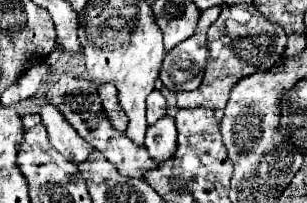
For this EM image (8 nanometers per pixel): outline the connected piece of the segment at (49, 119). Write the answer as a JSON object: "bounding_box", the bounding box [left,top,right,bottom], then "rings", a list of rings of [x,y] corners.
{"bounding_box":[39,104,91,164],"rings":[[[45,104],[39,108],[39,116],[43,126],[47,128],[47,136],[51,146],[65,156],[65,160],[73,160],[75,164],[85,162],[85,158],[91,154],[91,146],[81,140],[81,136],[73,130],[73,126],[61,116],[59,108],[53,108],[51,104]]]}

